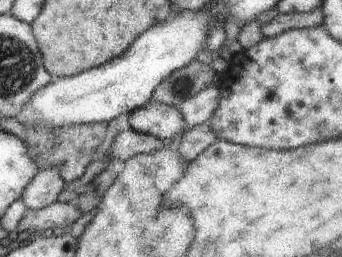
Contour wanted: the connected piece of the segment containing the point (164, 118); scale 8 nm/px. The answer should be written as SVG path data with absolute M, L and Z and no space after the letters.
M154 101L133 110L129 123L136 132L146 133L169 143L187 126L178 107Z

